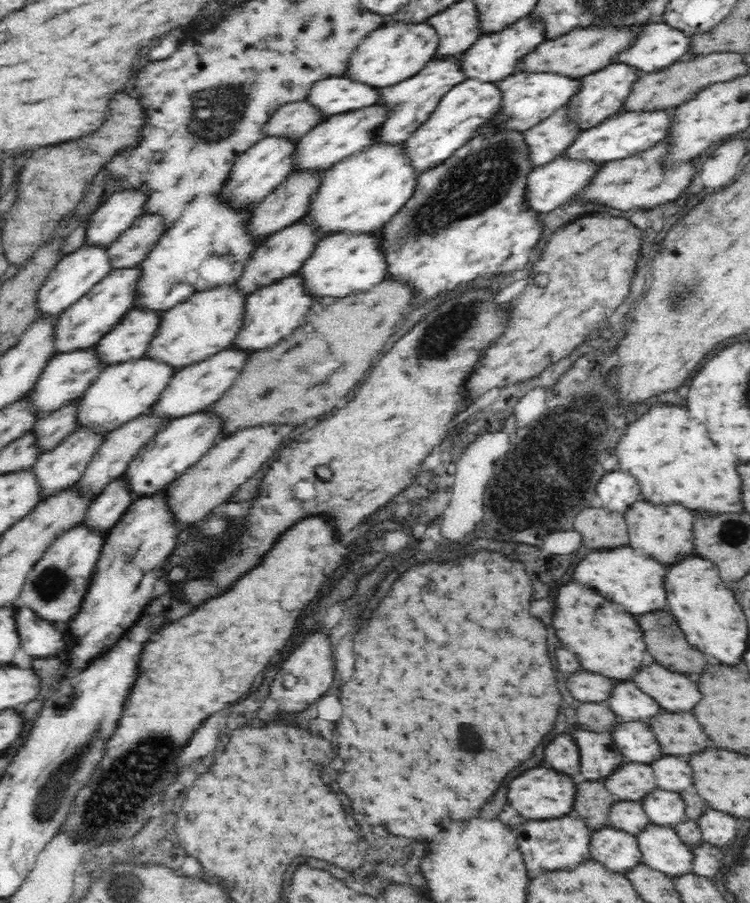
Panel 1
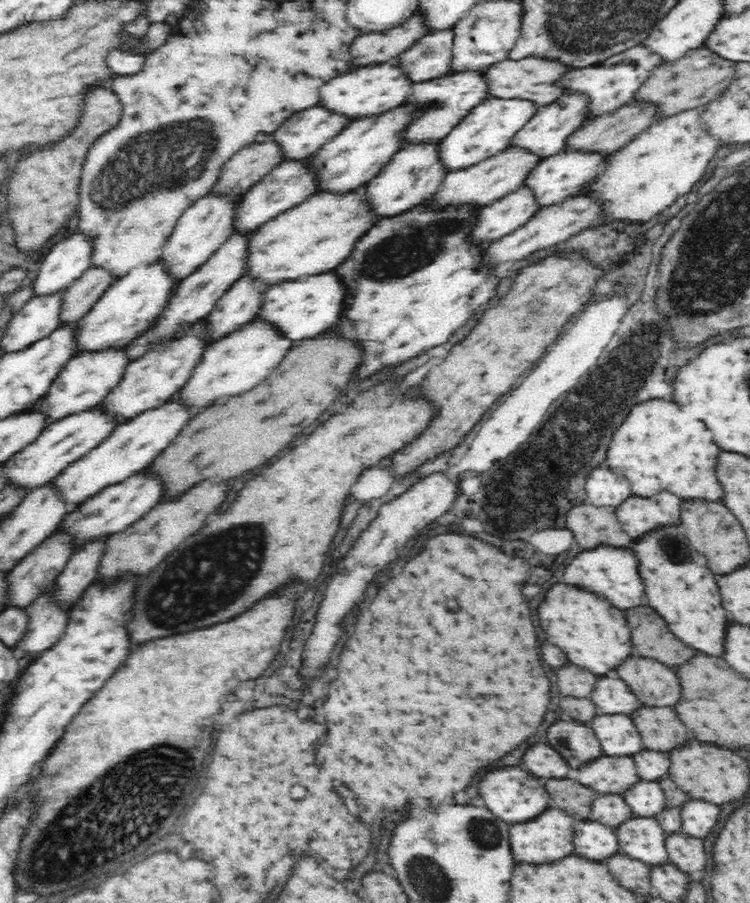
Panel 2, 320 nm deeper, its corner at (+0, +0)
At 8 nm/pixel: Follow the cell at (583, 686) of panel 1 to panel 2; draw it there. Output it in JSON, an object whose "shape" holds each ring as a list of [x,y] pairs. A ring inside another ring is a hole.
{"shape":[[[564,666],[556,672],[556,684],[564,696],[574,698],[588,698],[598,684],[600,676],[586,672],[586,668],[578,666]]]}

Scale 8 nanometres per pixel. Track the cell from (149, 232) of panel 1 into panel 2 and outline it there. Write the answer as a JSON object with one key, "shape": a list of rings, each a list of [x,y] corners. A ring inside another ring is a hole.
{"shape":[[[92,266],[84,272],[81,278],[76,279],[68,288],[66,288],[66,294],[64,294],[64,304],[62,304],[62,314],[60,316],[61,321],[78,321],[84,317],[87,312],[90,312],[94,305],[102,296],[104,292],[108,290],[109,286],[112,286],[116,282],[117,276],[110,270],[103,268],[102,266]]]}

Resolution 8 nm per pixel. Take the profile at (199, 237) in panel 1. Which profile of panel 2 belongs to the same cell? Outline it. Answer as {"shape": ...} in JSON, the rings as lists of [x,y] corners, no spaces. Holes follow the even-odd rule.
{"shape":[[[158,258],[143,265],[133,267],[126,276],[116,279],[94,308],[78,321],[78,352],[93,351],[110,345],[126,346],[142,338],[144,332],[148,332],[158,323],[158,316],[166,311],[166,306],[178,290],[180,280],[174,279],[166,259]]]}

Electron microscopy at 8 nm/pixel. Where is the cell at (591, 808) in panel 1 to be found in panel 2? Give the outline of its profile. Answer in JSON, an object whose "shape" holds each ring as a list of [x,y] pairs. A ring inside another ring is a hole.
{"shape":[[[546,780],[546,788],[550,788],[554,808],[564,808],[566,812],[572,812],[578,804],[578,816],[588,818],[592,802],[598,798],[598,792],[582,786],[576,780]]]}

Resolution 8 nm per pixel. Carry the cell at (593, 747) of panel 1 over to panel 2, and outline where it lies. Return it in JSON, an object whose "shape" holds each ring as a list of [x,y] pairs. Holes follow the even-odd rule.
{"shape":[[[558,722],[548,728],[548,742],[552,748],[558,748],[562,756],[566,756],[572,768],[586,766],[588,762],[604,756],[600,742],[592,728],[574,724],[574,722]]]}

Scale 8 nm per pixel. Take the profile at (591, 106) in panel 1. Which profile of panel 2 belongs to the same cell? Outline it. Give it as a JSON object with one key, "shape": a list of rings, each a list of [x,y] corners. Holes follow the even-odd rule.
{"shape":[[[565,92],[554,102],[540,106],[537,114],[534,114],[529,123],[513,138],[512,145],[522,145],[532,149],[534,153],[540,153],[542,158],[559,153],[569,144],[569,139],[574,132],[589,120],[590,106],[592,106],[592,97],[588,93]]]}

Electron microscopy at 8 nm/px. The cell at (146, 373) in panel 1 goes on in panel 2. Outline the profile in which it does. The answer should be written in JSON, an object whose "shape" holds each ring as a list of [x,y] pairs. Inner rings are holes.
{"shape":[[[98,403],[89,409],[82,409],[82,412],[50,421],[32,444],[5,462],[8,483],[28,487],[30,490],[43,485],[46,481],[52,481],[70,464],[100,446],[119,423],[118,417],[105,412],[104,403]]]}

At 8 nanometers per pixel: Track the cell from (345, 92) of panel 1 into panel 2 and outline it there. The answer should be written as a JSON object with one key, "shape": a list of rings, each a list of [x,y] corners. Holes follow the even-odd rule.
{"shape":[[[312,105],[295,112],[289,119],[286,119],[278,131],[270,134],[271,138],[277,140],[285,150],[284,160],[302,160],[314,155],[322,149],[324,144],[330,142],[351,122],[350,116],[326,107],[326,105]]]}

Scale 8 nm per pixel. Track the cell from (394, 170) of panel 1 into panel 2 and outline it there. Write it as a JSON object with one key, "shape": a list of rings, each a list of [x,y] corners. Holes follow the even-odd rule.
{"shape":[[[365,184],[342,194],[319,190],[302,204],[271,218],[253,234],[246,274],[270,286],[286,279],[328,272],[350,256],[358,240],[380,219],[369,202]]]}

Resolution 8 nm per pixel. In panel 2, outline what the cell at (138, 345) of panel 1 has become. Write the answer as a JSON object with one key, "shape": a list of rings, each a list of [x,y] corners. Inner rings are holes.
{"shape":[[[126,346],[104,347],[93,351],[79,352],[65,367],[62,368],[58,378],[50,385],[44,399],[46,399],[45,412],[49,414],[48,420],[53,421],[60,417],[70,416],[82,409],[89,409],[92,405],[102,403],[110,394],[112,388],[116,388],[128,367]]]}

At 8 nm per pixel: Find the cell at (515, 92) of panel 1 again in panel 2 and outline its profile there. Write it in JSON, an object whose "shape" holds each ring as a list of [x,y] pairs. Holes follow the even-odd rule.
{"shape":[[[488,96],[477,104],[453,129],[441,140],[440,155],[450,170],[465,169],[479,164],[485,158],[502,152],[512,145],[517,133],[537,114],[538,103],[524,97]]]}

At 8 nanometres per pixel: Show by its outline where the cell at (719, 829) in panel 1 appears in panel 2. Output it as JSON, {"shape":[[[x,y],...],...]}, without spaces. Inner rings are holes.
{"shape":[[[694,800],[682,808],[682,826],[684,832],[688,832],[690,836],[698,838],[708,836],[716,828],[718,820],[720,820],[720,808],[714,804]]]}

